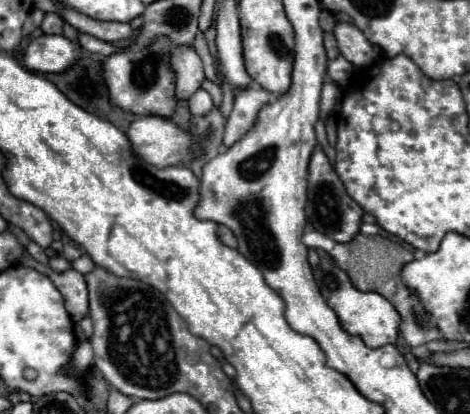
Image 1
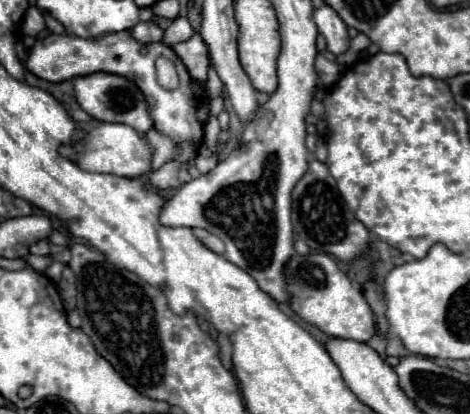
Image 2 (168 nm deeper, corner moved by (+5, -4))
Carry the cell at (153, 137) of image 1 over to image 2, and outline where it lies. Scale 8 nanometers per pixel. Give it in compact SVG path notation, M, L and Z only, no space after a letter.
M100 123L98 127L86 133L84 141L76 145L62 145L60 153L86 171L112 173L120 177L140 177L152 171L154 147L148 143L146 135L138 135L138 131L134 131L132 127L126 127L122 123Z

